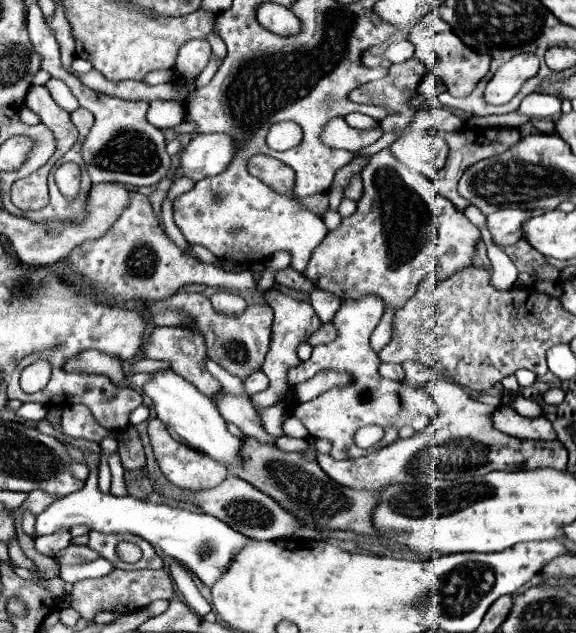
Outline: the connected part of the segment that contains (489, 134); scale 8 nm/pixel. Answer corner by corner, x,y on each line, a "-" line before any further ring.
504,127
504,129
462,129
462,131
456,131
456,133
442,133
442,139
448,143
448,159
446,159
446,165
442,167
442,171
436,173
434,185
436,185
438,193
448,197
462,211
468,205
468,201
464,201
458,195
456,185
458,185
458,179
462,177
464,169
468,165
480,161
480,159
486,159
486,157
492,157
492,155
498,155
498,153
506,151
512,143
520,141
520,131
514,129
514,127

